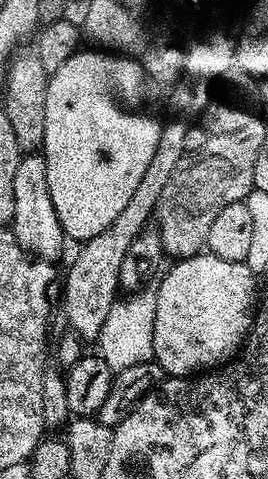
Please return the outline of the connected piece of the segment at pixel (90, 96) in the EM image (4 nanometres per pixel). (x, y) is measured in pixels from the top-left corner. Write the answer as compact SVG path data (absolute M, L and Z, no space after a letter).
M78 51L73 57L66 59L66 63L58 67L58 71L50 74L46 87L46 131L42 146L42 156L46 163L46 187L50 187L50 199L54 203L58 223L62 223L65 238L72 240L73 237L76 243L83 243L106 231L106 227L110 227L110 223L114 223L114 219L118 219L118 214L126 208L126 203L130 203L142 175L146 175L146 167L150 164L154 150L158 148L158 135L162 124L159 116L156 118L154 114L144 110L144 104L148 101L148 85L150 86L150 77L145 66L141 62L139 65L136 59L128 55L113 55L108 51L91 52Z

